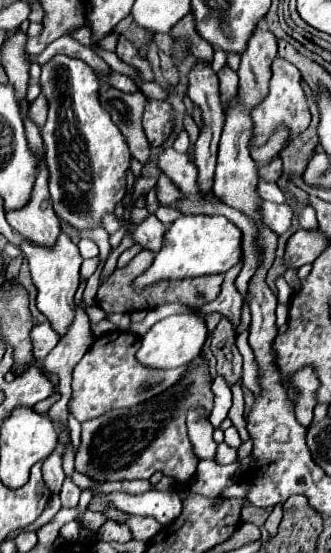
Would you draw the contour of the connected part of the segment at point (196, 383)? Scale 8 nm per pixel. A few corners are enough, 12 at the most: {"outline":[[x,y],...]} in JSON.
{"outline":[[208,360],[176,388],[82,424],[76,470],[188,484],[186,414],[213,406]]}

